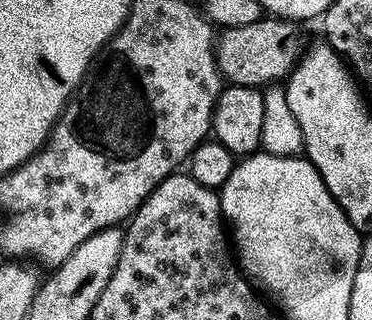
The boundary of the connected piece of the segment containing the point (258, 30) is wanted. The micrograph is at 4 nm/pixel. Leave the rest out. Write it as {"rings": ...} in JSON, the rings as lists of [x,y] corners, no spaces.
{"rings":[[[262,17],[251,25],[226,27],[216,36],[217,68],[229,85],[243,85],[264,89],[284,80],[297,66],[303,54],[301,31],[291,19]]]}

